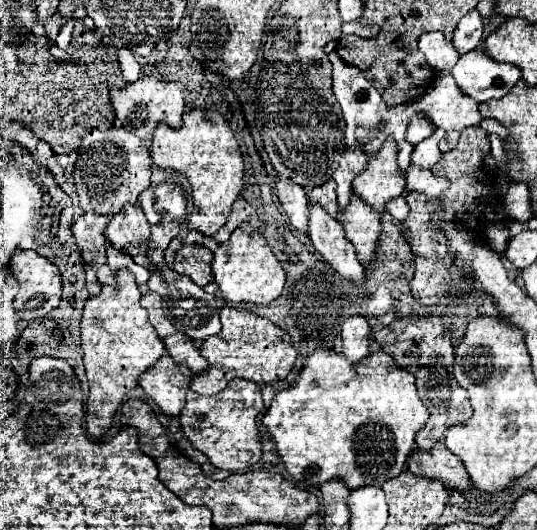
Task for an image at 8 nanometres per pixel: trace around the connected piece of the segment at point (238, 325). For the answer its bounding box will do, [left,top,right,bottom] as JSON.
[190,307,296,395]

